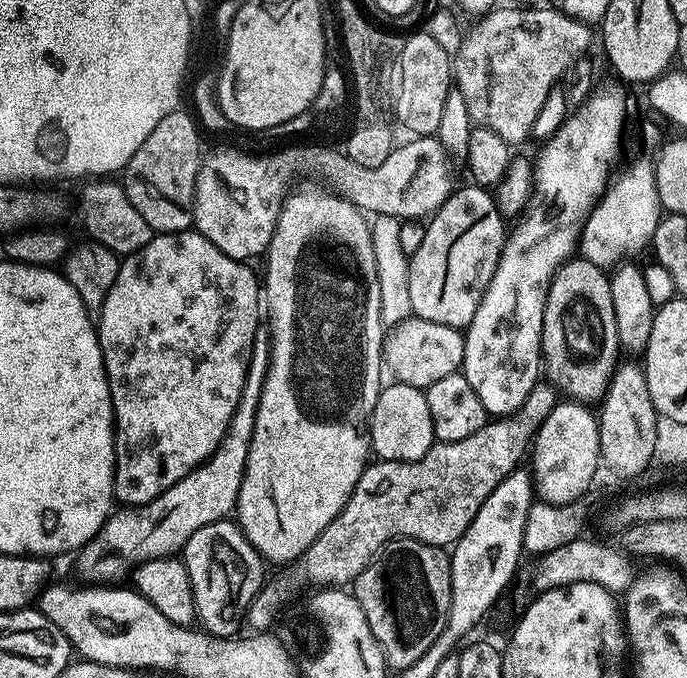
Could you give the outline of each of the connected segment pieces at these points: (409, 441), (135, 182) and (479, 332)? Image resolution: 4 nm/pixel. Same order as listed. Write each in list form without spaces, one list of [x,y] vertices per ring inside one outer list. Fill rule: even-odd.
[[[392,382],[389,388],[388,385],[381,387],[380,397],[372,411],[372,423],[368,425],[368,434],[371,451],[381,460],[420,460],[423,458],[434,443],[430,406],[426,402],[424,392],[419,388],[399,382]]]
[[[177,110],[166,114],[166,118],[162,118],[154,130],[150,130],[150,138],[138,146],[134,158],[130,158],[122,172],[122,183],[134,210],[146,218],[156,234],[186,232],[194,224],[192,207],[196,201],[196,183],[202,159],[202,132],[197,117],[188,112]]]
[[[549,140],[543,148],[540,161],[536,160],[534,164],[534,188],[537,193],[540,191],[540,208],[534,209],[532,213],[529,211],[519,221],[521,224],[513,232],[511,229],[505,239],[500,265],[464,337],[464,377],[470,386],[474,386],[474,394],[478,394],[482,406],[492,418],[507,418],[529,403],[528,395],[536,384],[536,367],[539,369],[542,364],[540,335],[544,325],[544,300],[548,296],[548,286],[556,275],[556,269],[577,251],[582,221],[592,212],[594,202],[604,196],[608,184],[606,175],[610,167],[606,164],[580,164],[576,148],[568,148],[568,144],[553,144]]]

